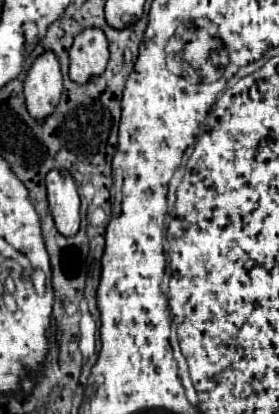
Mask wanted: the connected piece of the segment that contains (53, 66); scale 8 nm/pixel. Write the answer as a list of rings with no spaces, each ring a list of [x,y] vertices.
[[[47,50],[33,62],[25,76],[25,102],[33,118],[43,120],[55,110],[63,92],[61,68],[55,52]]]

